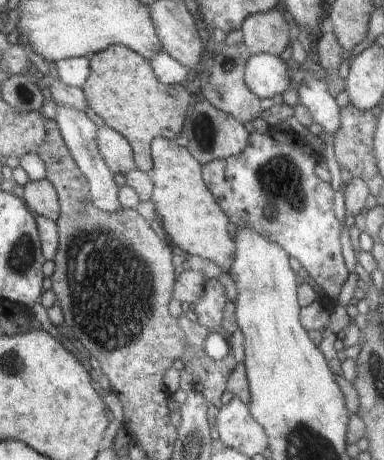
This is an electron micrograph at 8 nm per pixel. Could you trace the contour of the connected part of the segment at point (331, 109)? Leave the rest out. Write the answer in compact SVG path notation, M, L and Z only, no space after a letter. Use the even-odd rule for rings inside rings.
M310 73L306 84L299 86L298 96L297 102L308 108L313 114L314 123L318 123L324 129L320 133L322 138L338 130L340 108L330 96L329 84L324 79L316 79L313 73Z

